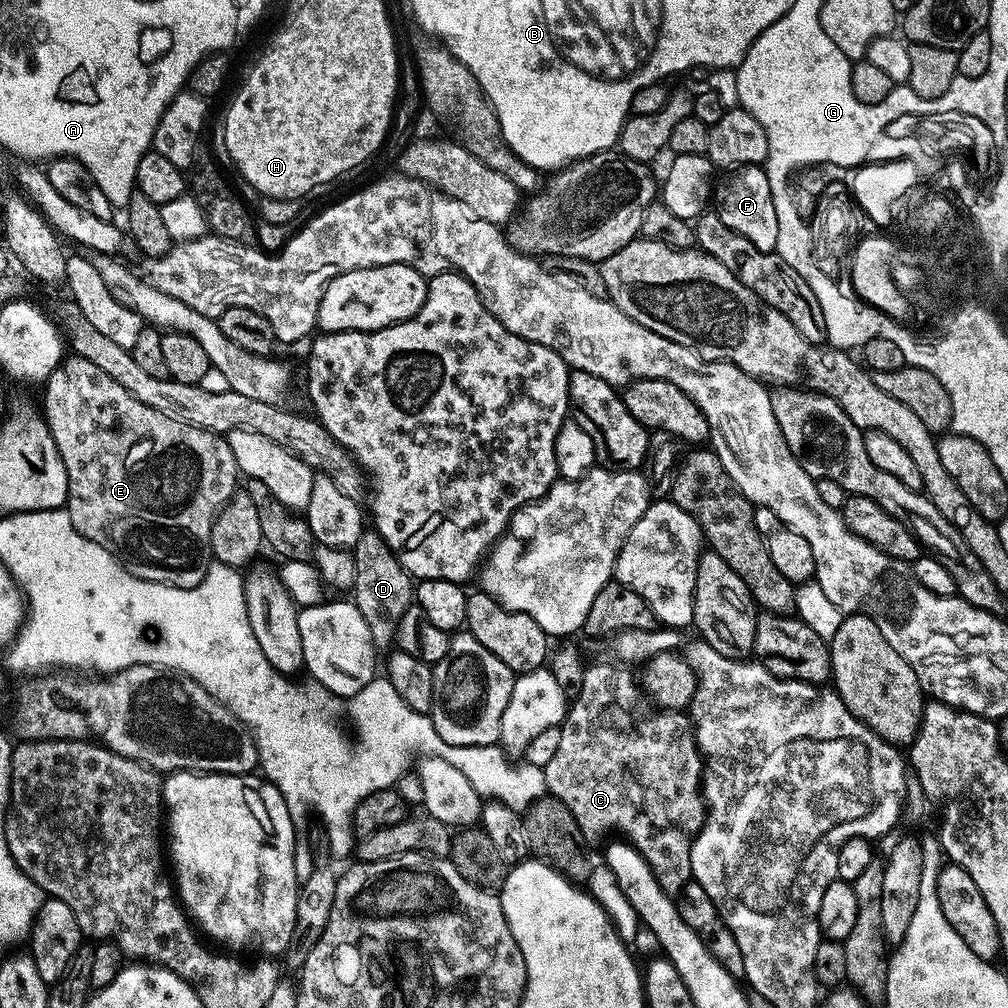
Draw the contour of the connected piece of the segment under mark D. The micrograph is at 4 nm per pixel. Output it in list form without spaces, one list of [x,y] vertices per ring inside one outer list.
[[[366,528],[359,540],[352,546],[352,553],[355,560],[355,584],[352,589],[352,602],[366,619],[370,626],[372,640],[375,642],[377,649],[387,649],[394,641],[397,628],[397,622],[402,614],[408,609],[414,600],[414,580],[408,572],[401,566],[397,556],[387,546],[384,539],[377,534],[374,528]]]

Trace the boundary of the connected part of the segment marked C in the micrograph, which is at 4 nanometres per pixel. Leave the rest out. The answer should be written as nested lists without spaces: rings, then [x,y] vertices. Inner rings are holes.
[[[620,662],[615,663],[589,663],[585,667],[584,677],[582,678],[582,690],[571,701],[564,722],[559,727],[562,738],[558,741],[558,750],[554,753],[554,758],[550,758],[548,765],[543,768],[546,786],[548,787],[548,792],[558,797],[568,807],[570,814],[574,814],[585,841],[592,842],[595,836],[600,836],[603,832],[621,832],[624,835],[621,837],[642,854],[642,858],[650,866],[652,873],[656,875],[658,886],[662,886],[662,890],[667,896],[676,898],[679,897],[680,891],[692,880],[692,867],[690,866],[692,840],[700,833],[700,827],[704,824],[706,805],[702,795],[702,757],[700,749],[696,746],[696,734],[692,731],[692,721],[683,711],[660,710],[655,713],[657,716],[648,716],[645,720],[640,721],[636,721],[632,717],[632,712],[628,709],[632,704],[632,700],[628,696],[634,695],[636,688],[638,692],[638,680],[637,677],[636,680],[632,677],[632,672],[628,669],[631,667],[625,666]]]

